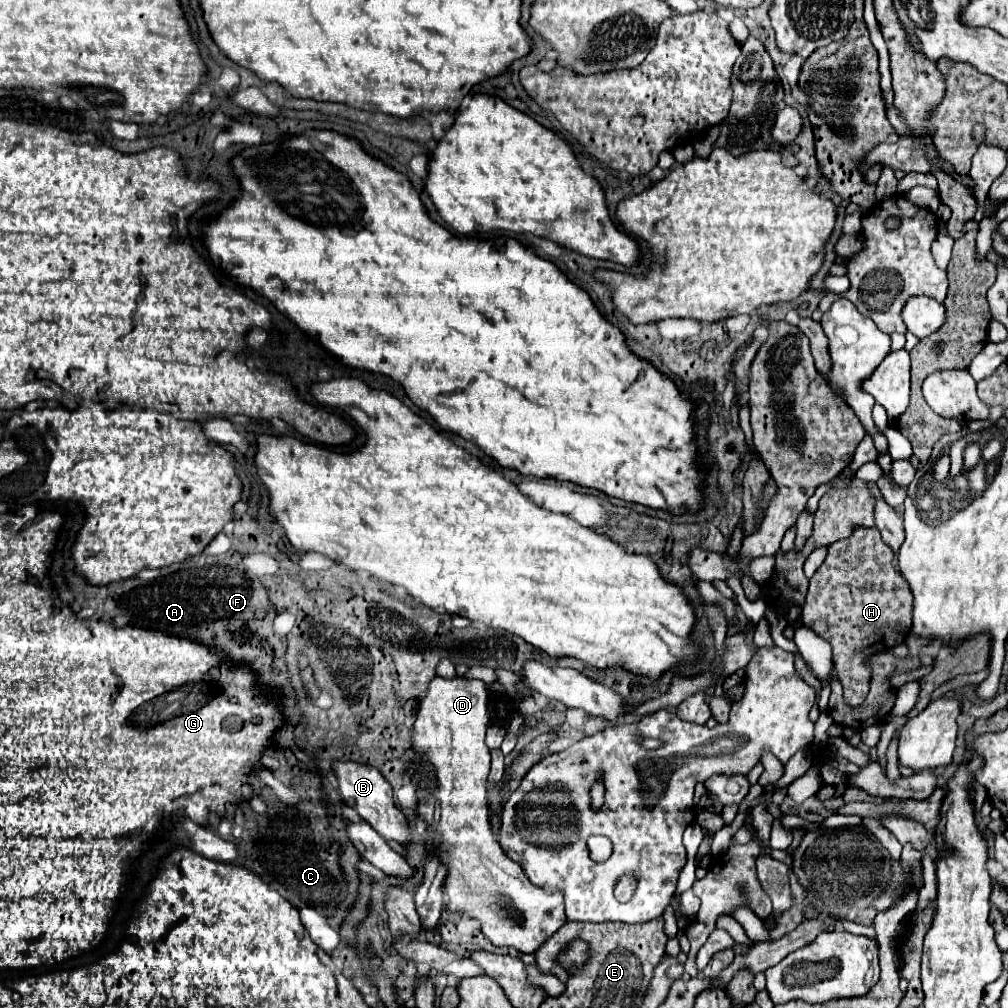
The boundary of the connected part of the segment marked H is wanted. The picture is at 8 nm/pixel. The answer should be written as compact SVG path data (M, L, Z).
M857 527L853 537L835 541L823 565L809 579L807 599L801 611L803 625L833 647L833 667L849 707L865 701L869 671L863 667L867 655L881 653L907 639L911 629L913 593L893 567L895 553L881 539L877 527Z

